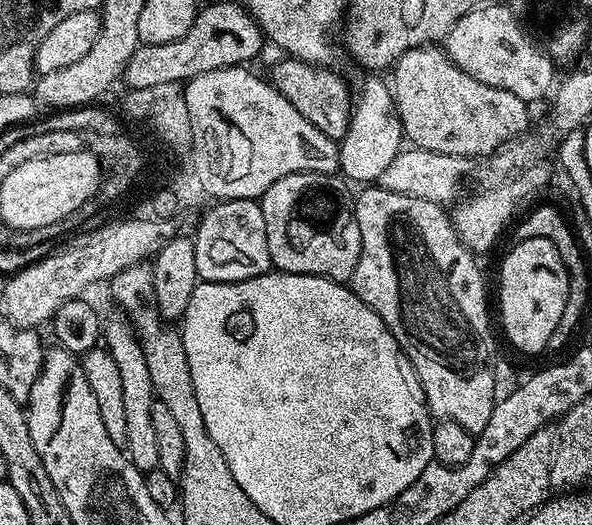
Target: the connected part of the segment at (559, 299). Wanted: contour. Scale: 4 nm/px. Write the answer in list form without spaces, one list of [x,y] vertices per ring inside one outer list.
[[[529,237],[523,241],[515,240],[514,246],[506,253],[502,261],[502,270],[498,273],[498,309],[502,312],[502,329],[506,337],[522,353],[538,353],[549,346],[552,331],[564,315],[564,307],[570,294],[570,276],[560,259],[560,251],[548,239]]]

